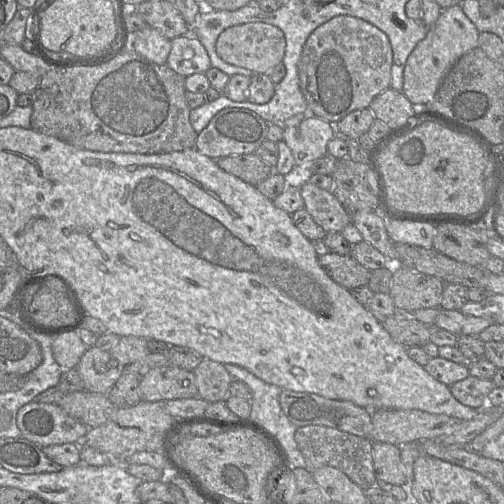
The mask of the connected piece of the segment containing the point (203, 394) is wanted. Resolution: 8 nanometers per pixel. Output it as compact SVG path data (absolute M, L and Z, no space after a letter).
M210 359L203 361L193 371L196 377L198 396L207 402L226 401L230 397L232 377L224 365Z

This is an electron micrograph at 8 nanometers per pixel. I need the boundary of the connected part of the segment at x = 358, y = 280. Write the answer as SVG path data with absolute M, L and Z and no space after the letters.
M328 252L318 256L319 265L336 283L348 290L365 286L371 277L371 270L365 268L351 255Z

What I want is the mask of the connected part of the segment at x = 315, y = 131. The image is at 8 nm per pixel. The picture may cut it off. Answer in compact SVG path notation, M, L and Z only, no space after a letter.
M307 116L298 125L284 128L283 141L291 150L297 167L310 167L314 161L328 153L328 142L334 136L334 124Z

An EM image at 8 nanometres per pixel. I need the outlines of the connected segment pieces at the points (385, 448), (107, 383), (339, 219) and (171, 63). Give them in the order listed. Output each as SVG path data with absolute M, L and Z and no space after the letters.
M373 442L372 454L378 481L407 487L400 446L385 442Z
M96 346L87 348L76 369L84 382L84 389L93 393L107 394L122 375L121 366L111 352L101 350Z
M311 182L300 187L304 209L326 233L341 232L351 223L350 213L341 205L332 191L322 189Z
M192 31L171 40L167 66L183 77L206 73L211 63L209 55Z

